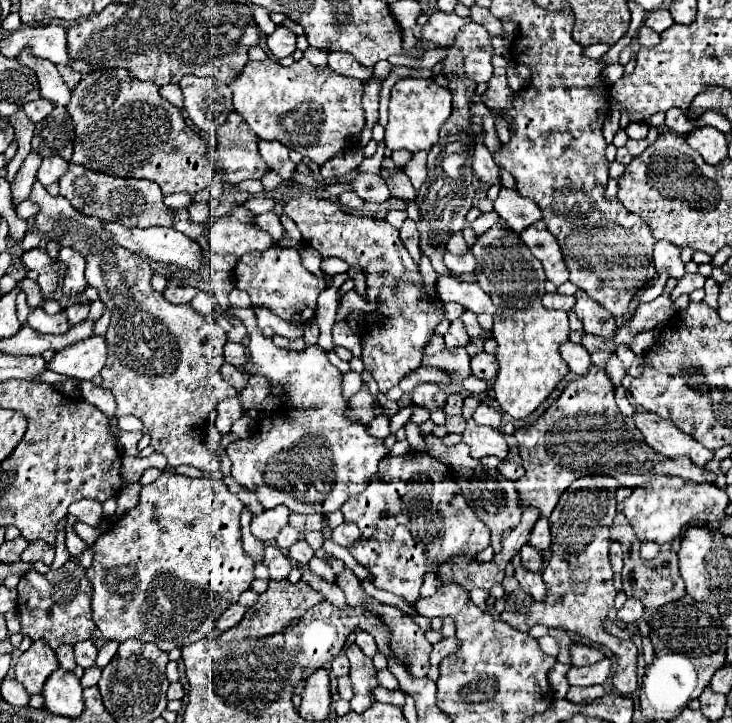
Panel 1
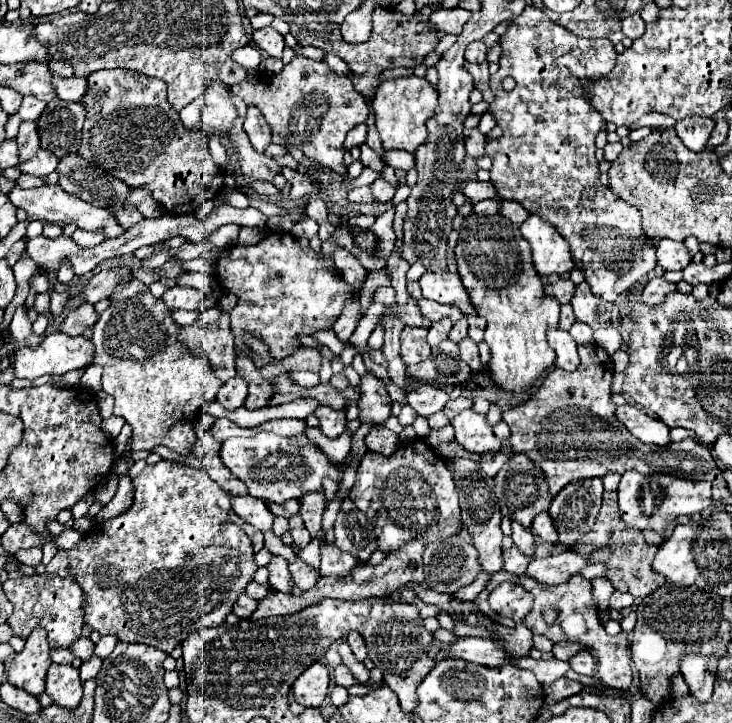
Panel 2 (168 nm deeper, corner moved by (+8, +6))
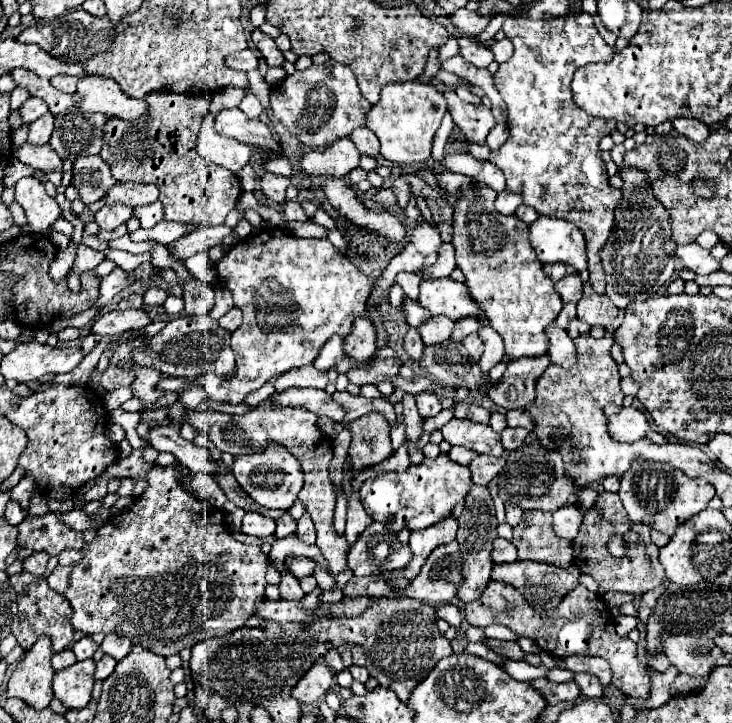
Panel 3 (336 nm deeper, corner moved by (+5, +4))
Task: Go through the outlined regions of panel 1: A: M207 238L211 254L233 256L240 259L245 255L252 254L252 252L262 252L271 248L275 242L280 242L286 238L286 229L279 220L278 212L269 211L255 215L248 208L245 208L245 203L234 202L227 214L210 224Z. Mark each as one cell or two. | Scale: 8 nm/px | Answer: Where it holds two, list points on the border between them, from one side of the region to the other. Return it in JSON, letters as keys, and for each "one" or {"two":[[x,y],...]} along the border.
{"A":{"two":[[255,215],[253,221],[274,242]]}}

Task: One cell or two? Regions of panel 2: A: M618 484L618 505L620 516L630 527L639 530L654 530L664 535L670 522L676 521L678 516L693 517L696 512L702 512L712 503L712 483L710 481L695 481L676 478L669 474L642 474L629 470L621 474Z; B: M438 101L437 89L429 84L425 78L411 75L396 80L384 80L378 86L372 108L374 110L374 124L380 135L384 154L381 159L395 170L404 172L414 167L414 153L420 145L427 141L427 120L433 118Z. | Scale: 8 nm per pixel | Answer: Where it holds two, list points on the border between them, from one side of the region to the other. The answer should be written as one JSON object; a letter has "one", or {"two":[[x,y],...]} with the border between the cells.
{"A":"one","B":{"two":[[385,150],[399,148],[412,154]]}}

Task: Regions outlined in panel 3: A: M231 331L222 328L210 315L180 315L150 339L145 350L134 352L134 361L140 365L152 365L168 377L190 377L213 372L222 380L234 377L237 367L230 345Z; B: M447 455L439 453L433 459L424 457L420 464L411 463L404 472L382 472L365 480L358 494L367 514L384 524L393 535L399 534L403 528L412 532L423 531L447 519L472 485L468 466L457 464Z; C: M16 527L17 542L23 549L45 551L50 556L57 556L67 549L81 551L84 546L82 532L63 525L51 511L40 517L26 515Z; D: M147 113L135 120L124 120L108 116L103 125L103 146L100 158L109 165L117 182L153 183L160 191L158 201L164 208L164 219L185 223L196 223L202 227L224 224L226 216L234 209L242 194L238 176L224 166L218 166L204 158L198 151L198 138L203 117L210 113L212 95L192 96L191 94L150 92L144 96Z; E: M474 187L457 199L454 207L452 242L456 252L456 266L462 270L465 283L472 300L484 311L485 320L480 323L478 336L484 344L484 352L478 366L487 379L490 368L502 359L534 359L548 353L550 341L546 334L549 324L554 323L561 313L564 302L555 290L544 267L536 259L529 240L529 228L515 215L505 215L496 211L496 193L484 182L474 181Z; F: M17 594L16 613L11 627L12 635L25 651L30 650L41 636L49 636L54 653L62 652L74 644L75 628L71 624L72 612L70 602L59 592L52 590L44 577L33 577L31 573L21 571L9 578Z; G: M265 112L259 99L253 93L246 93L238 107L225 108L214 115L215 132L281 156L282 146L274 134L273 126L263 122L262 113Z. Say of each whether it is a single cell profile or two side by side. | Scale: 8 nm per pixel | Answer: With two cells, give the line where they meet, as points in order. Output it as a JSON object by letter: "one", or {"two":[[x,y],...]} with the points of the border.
{"A":"one","B":"one","C":"one","D":"one","E":{"two":[[483,321],[502,339],[504,358]]},"F":"one","G":{"two":[[237,107],[251,118],[262,118]]}}

